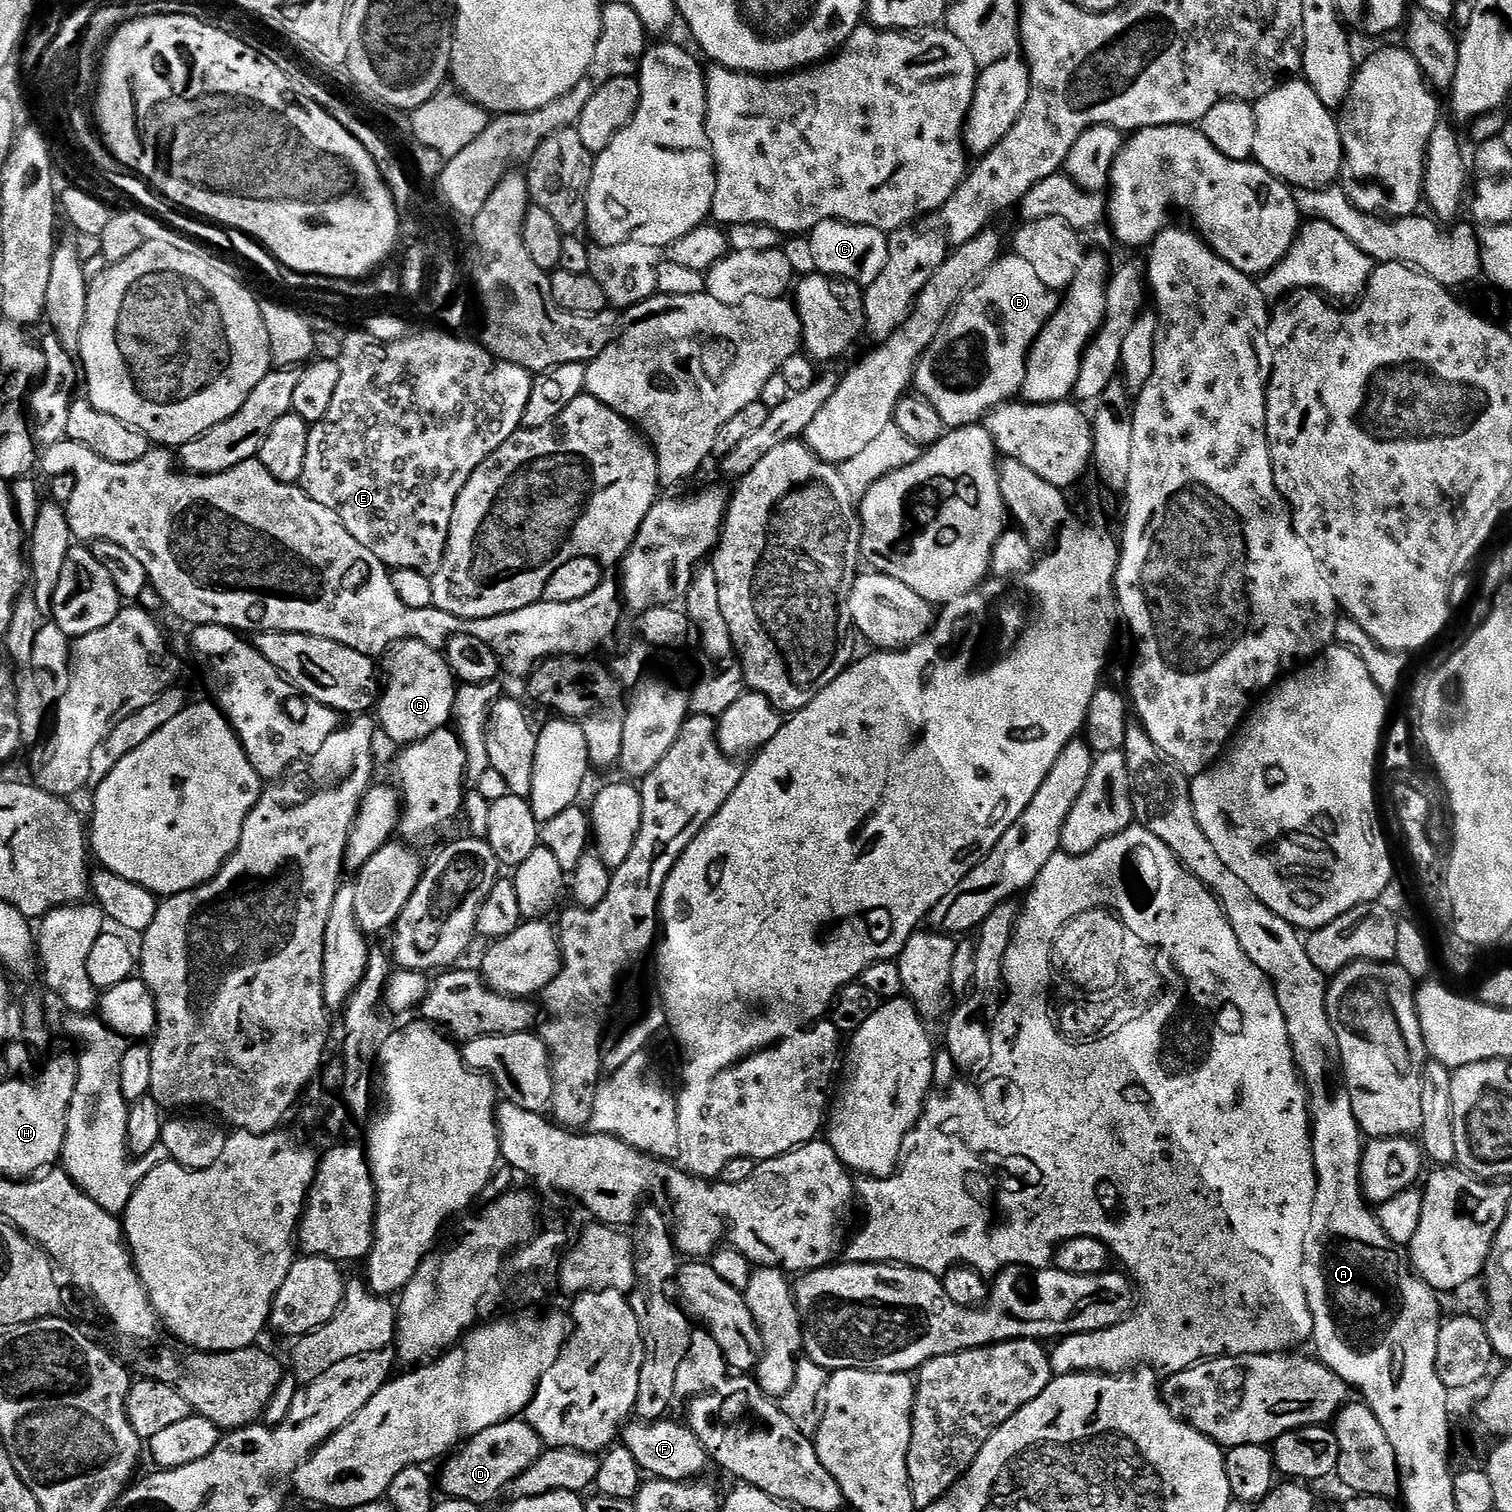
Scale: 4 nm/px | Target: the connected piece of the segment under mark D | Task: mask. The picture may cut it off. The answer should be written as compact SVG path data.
M517 1418L490 1426L490 1430L482 1430L471 1437L456 1455L447 1461L449 1464L445 1466L444 1473L438 1476L439 1491L453 1500L487 1506L504 1491L507 1493L523 1472L539 1462L542 1441L540 1435L528 1425L527 1419Z

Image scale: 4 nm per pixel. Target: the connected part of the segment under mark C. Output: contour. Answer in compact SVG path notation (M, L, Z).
M843 220L818 222L807 237L810 254L814 254L816 272L829 278L839 278L853 284L867 286L878 278L888 257L888 236L880 228L845 224Z

